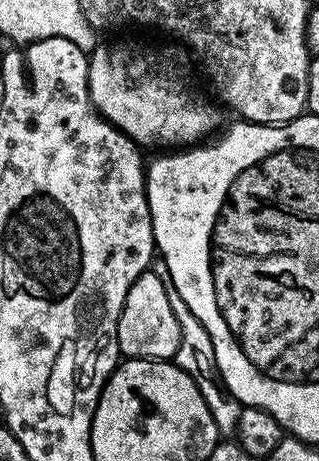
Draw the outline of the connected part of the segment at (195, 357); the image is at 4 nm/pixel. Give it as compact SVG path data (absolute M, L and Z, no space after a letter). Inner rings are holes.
M160 257L155 258L152 270L156 273L156 277L160 277L160 281L164 281L164 289L168 293L168 305L172 305L172 313L176 313L176 321L180 325L182 340L178 346L178 352L174 354L173 362L178 364L181 371L188 373L188 377L192 377L192 381L196 381L196 389L200 389L200 397L204 397L219 432L233 432L237 428L243 404L239 403L238 398L222 386L220 372L216 365L216 353L212 349L212 337L208 337L208 329L204 329L204 325L200 325L200 321L194 316L192 309L188 309L188 305L184 305L184 297L180 297L180 293L172 281L172 273L168 273L166 262Z

